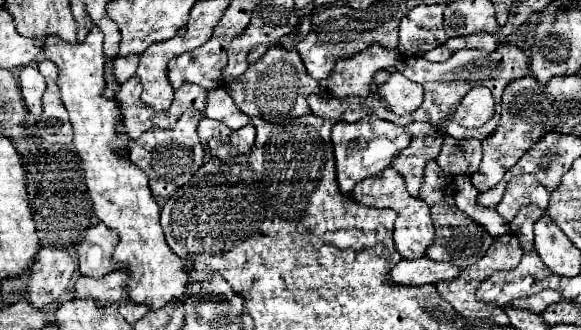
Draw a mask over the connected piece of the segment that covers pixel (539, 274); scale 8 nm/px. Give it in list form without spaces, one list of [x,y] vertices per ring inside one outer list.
[[[522,244],[522,250],[524,258],[520,260],[520,264],[512,270],[496,272],[492,274],[492,278],[484,280],[476,290],[476,298],[480,298],[482,302],[506,306],[516,298],[532,296],[546,288],[558,290],[562,294],[562,276],[550,272],[544,266],[532,244]]]

